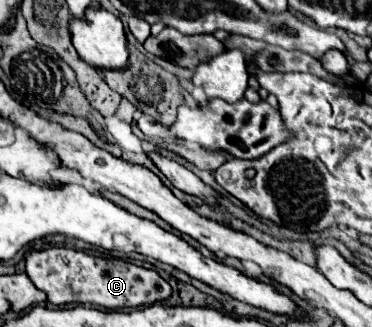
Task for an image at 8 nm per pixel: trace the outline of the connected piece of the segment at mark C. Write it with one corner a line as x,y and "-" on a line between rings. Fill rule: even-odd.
46,248
40,252
30,252
26,256
26,274
36,288
46,292
48,302
54,306
78,302
96,304
106,310
118,310
158,304
172,296
170,284
156,270
148,270
124,260
94,258
68,248
-
78,284
82,284
80,292
76,292

